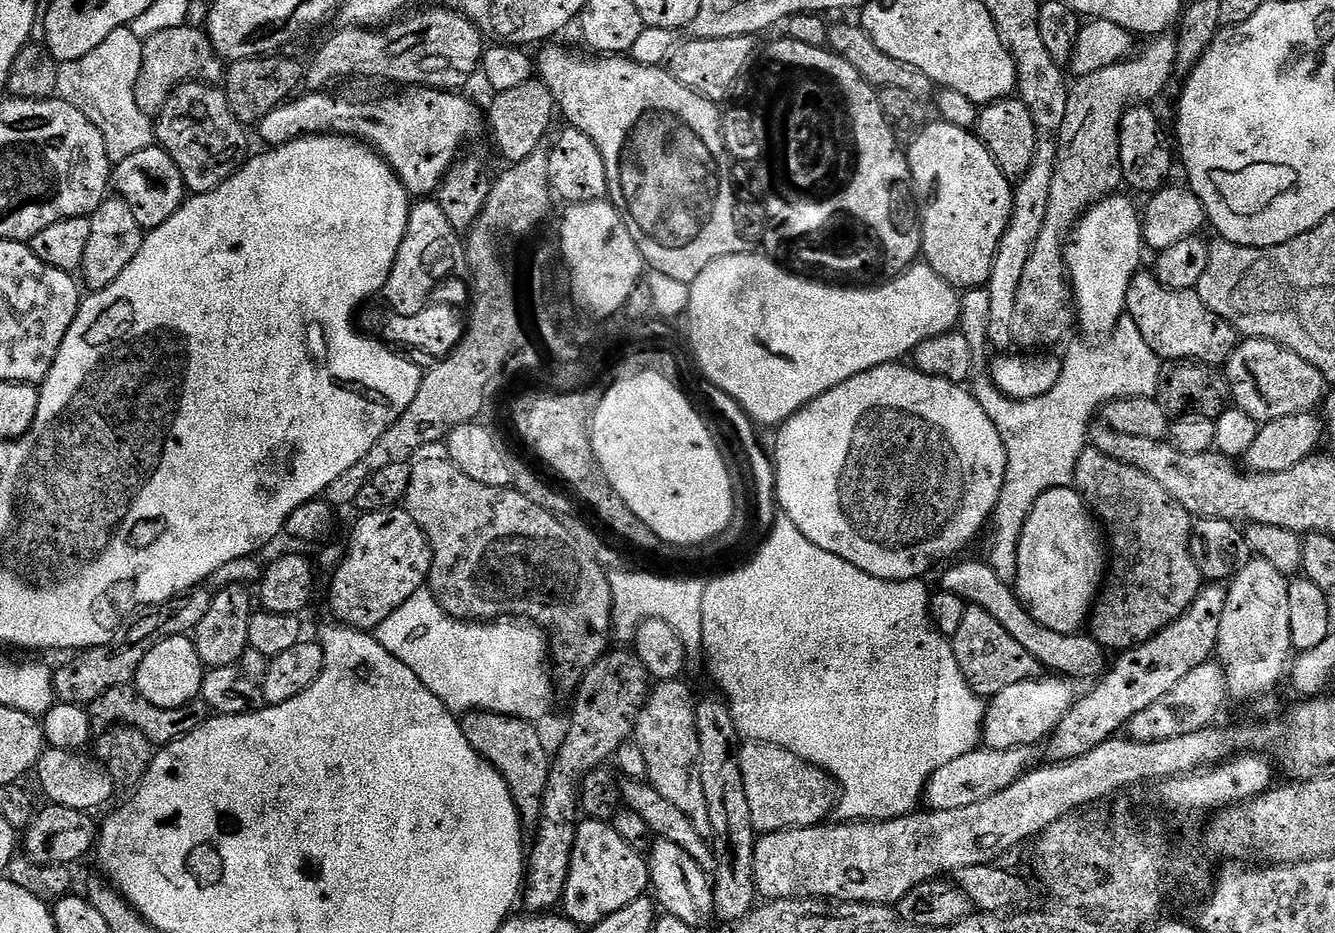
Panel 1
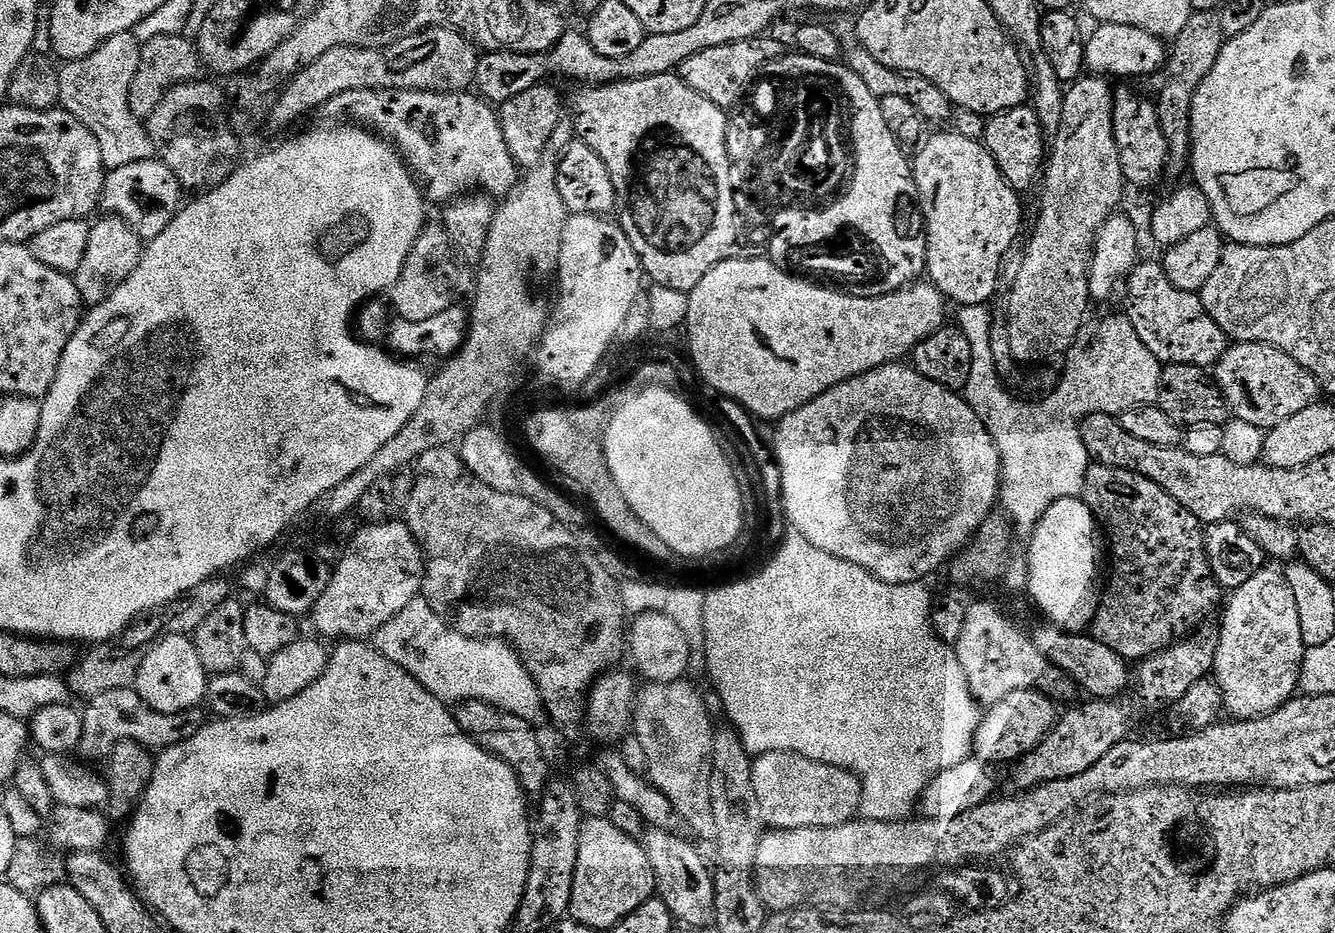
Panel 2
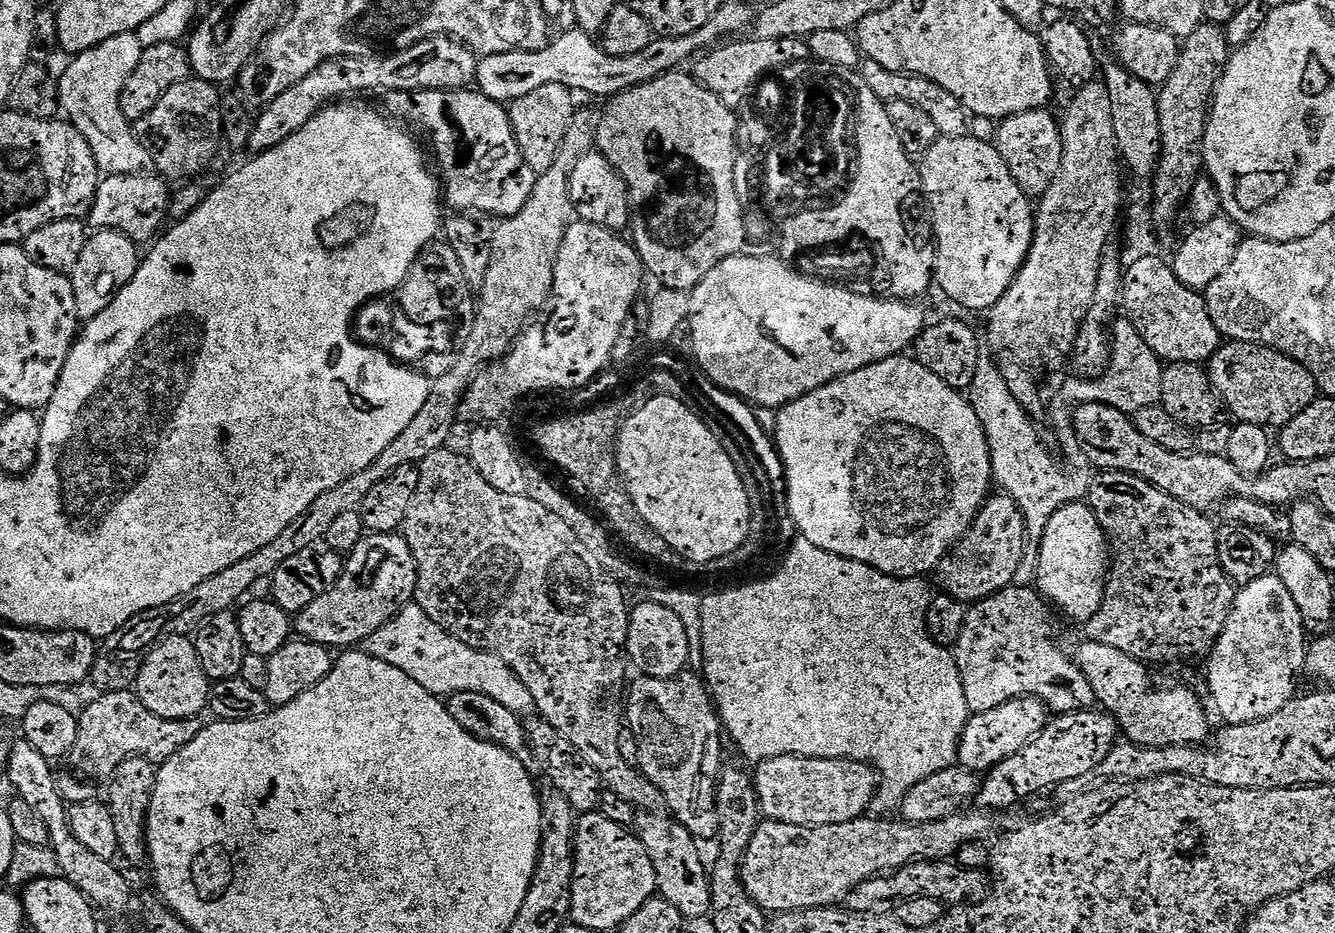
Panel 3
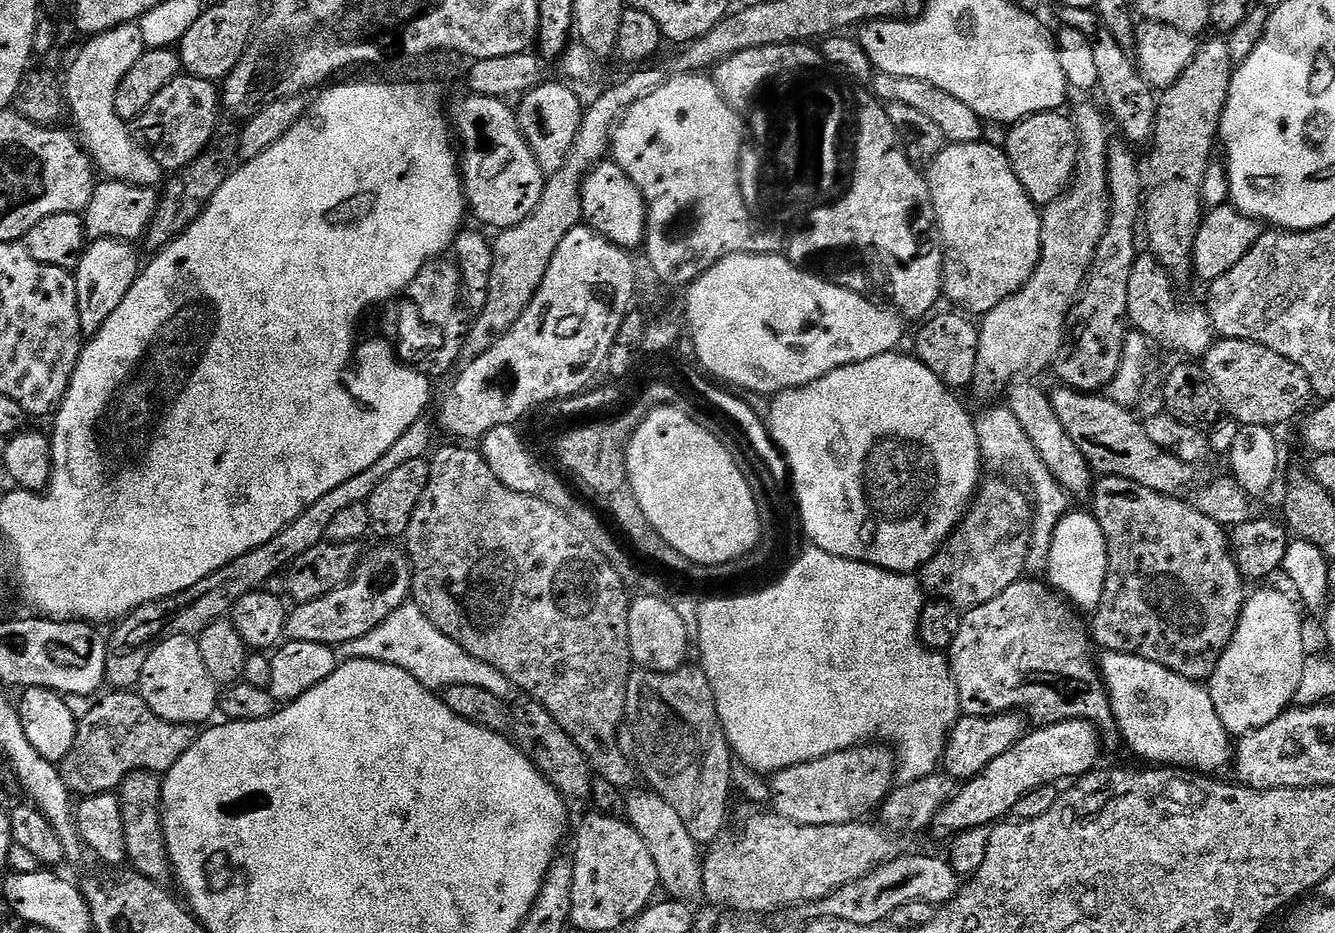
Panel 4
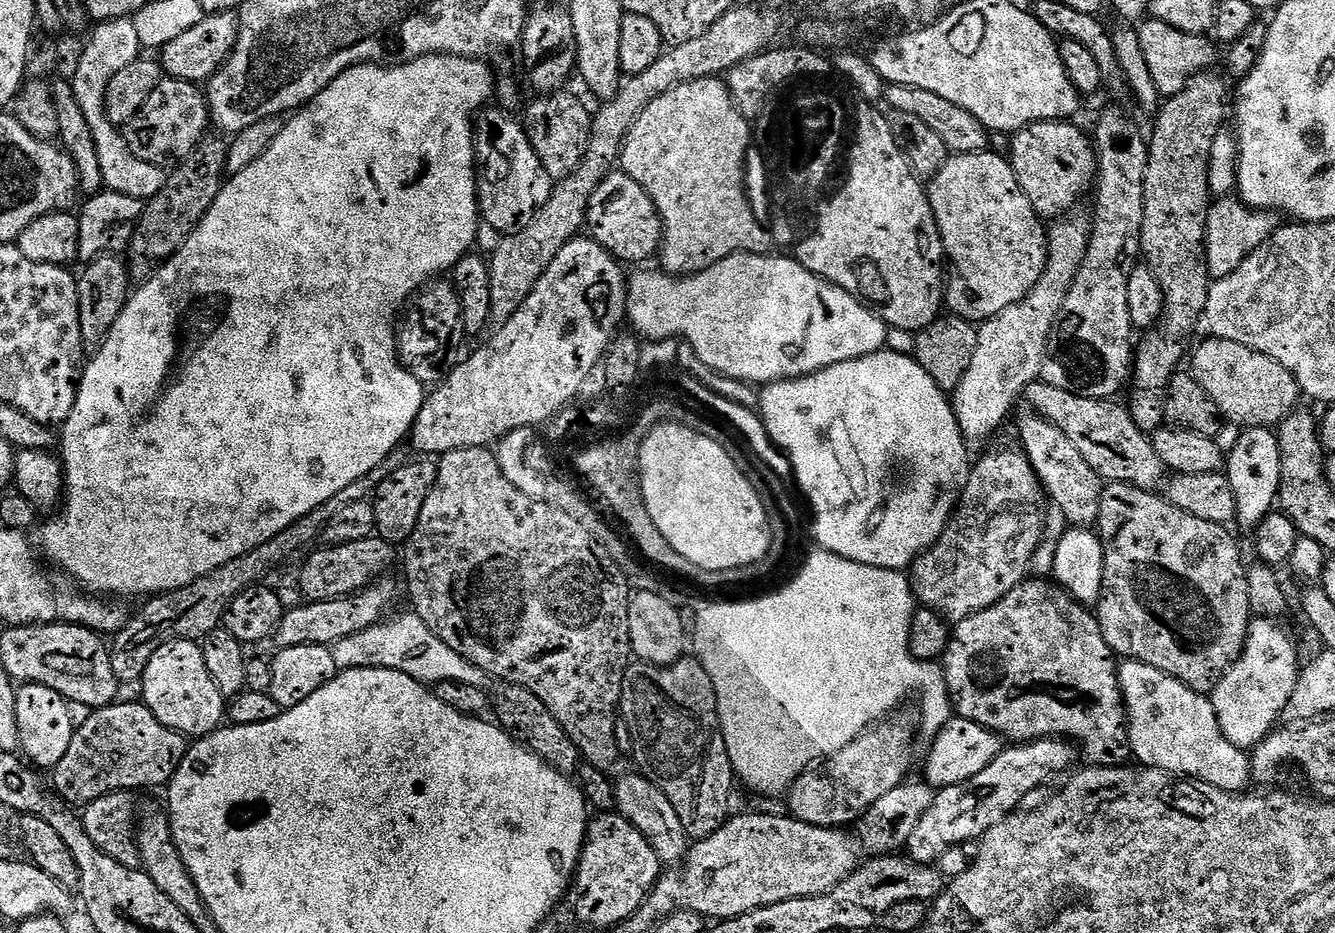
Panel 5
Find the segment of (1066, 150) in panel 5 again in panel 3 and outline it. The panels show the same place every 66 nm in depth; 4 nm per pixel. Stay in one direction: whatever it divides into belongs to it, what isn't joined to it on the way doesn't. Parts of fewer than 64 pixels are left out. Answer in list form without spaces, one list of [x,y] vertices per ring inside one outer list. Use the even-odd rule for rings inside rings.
[[[1035,108],[1022,114],[1014,114],[999,121],[994,137],[998,154],[1010,170],[1014,182],[1029,198],[1039,198],[1050,186],[1054,174],[1058,172],[1062,158],[1062,138],[1057,117],[1052,117],[1048,110]]]

